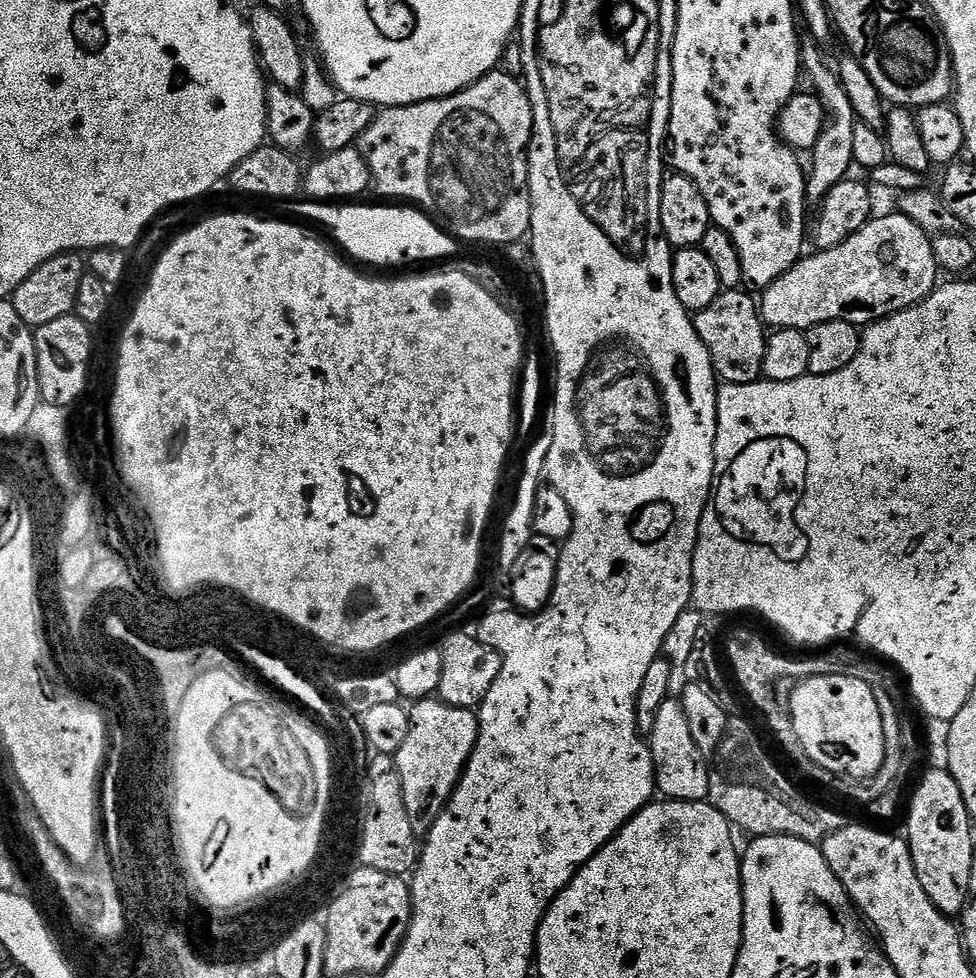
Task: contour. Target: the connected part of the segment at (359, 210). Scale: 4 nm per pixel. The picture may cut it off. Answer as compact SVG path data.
M328 202L303 203L297 206L297 214L308 220L321 220L336 235L337 242L353 256L353 261L365 260L368 264L404 264L407 260L440 260L443 256L452 256L456 252L457 241L435 219L412 206L367 208L366 205L360 204L364 202L356 202L351 206L333 206Z

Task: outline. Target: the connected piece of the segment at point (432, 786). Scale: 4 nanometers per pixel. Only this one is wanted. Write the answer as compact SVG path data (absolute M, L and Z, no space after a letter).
M438 698L415 701L408 717L410 734L406 734L406 742L402 742L394 759L402 778L402 794L406 798L410 826L414 826L418 834L427 834L458 786L460 775L464 773L480 737L480 722L473 709L443 704Z

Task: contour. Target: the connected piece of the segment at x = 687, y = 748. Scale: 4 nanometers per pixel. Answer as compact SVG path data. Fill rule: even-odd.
M669 698L658 706L658 718L654 718L654 730L646 743L652 749L652 761L656 771L656 787L661 797L670 800L707 801L710 790L710 764L698 750L686 714L682 711L679 699Z

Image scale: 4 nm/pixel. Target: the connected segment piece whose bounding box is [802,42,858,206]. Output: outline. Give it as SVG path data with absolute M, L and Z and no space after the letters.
M812 42L805 43L802 48L802 68L808 76L812 79L811 87L814 89L815 95L819 96L822 103L824 103L824 110L826 113L826 123L822 134L818 138L818 142L810 149L810 157L812 156L812 168L810 164L810 171L806 176L806 200L809 205L819 206L823 204L826 194L830 190L834 190L834 186L838 186L838 182L842 182L849 175L848 171L853 171L854 165L852 159L854 158L854 126L858 123L856 115L854 114L854 106L850 106L850 98L846 98L846 90L840 85L839 75L835 71L828 69L828 64L824 61L824 56L816 48L817 45Z

